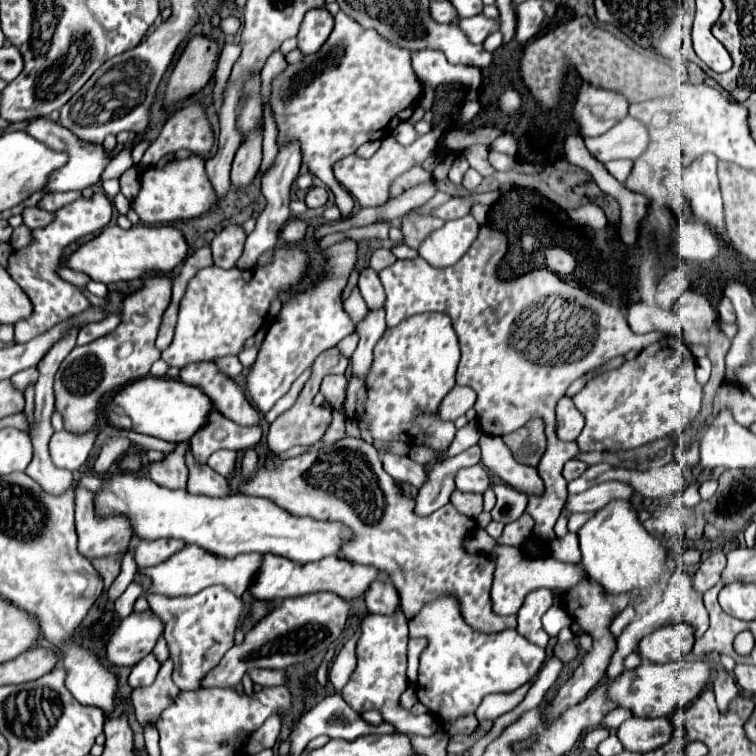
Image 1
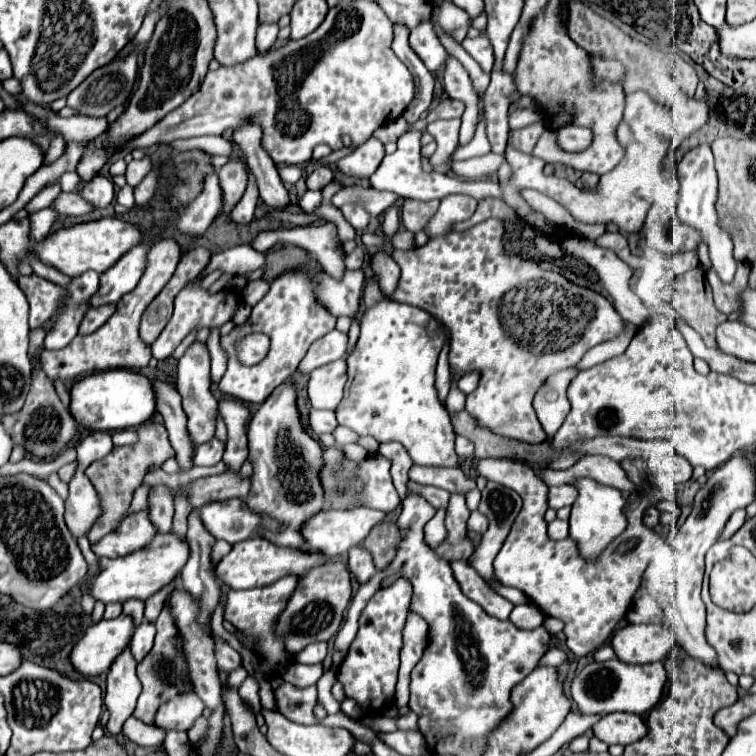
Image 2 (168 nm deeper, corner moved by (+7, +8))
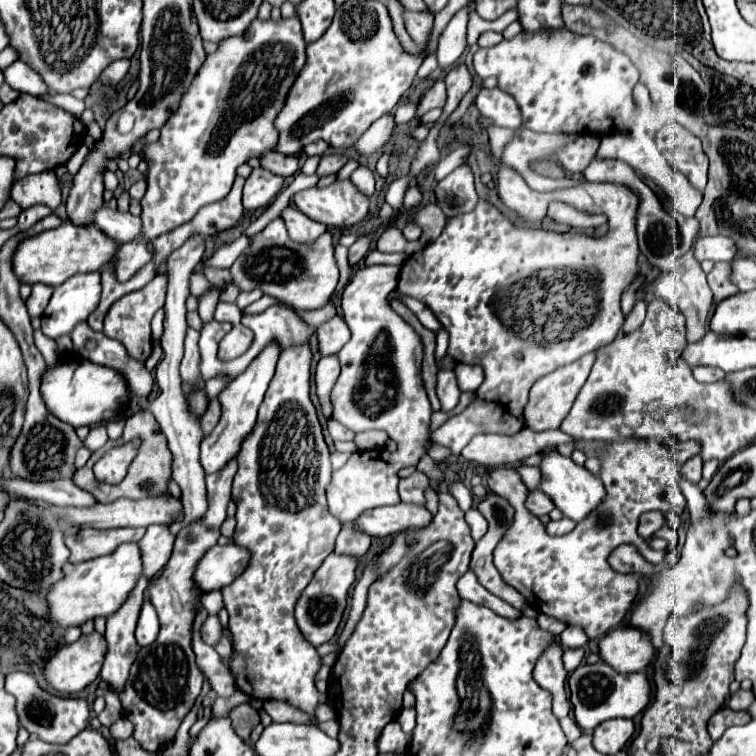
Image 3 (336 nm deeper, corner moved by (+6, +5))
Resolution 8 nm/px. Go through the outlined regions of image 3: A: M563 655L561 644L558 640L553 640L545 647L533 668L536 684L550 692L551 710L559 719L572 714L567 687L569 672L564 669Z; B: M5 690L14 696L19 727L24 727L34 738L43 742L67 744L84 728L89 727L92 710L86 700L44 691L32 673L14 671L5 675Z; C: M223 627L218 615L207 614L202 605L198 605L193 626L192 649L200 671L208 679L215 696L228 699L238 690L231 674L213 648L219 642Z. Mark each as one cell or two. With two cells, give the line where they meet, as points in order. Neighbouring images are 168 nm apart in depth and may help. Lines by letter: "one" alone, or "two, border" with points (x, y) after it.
A: one
B: one
C: two, border (207, 614), (199, 626), (199, 635), (205, 643), (212, 646)

